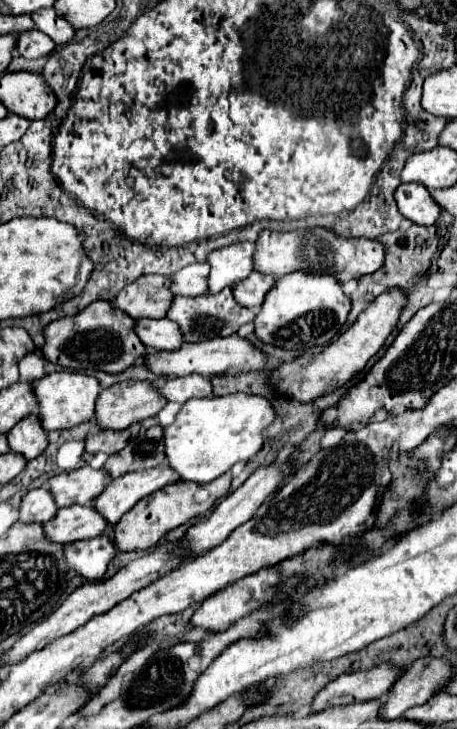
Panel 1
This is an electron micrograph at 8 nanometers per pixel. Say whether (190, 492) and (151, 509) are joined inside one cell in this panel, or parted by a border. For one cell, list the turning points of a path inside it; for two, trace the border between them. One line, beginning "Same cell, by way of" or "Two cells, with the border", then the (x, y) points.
Same cell, by way of (170, 500)

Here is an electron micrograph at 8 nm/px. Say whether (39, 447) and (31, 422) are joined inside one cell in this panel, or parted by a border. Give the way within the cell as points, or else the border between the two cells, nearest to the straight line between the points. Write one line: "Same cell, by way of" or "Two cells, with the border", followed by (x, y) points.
Same cell, by way of (39, 435)

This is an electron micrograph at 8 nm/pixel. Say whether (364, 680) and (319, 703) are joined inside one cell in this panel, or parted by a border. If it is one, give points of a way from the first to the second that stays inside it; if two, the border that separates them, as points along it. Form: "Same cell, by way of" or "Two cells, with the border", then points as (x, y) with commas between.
Same cell, by way of (345, 686)

